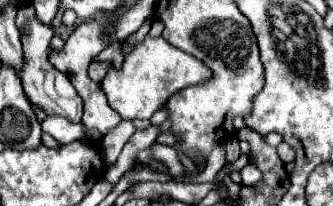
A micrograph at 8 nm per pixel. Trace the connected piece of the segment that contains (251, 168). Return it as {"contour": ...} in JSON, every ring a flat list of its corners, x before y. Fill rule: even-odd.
{"contour":[[248,163,242,169,242,184,256,184,256,182,260,182,260,178,262,178,262,174,260,174,260,170,254,164]]}

